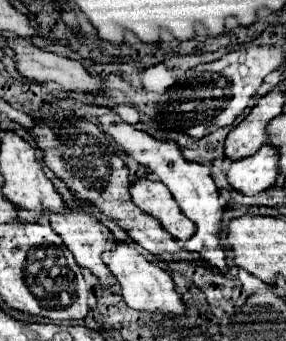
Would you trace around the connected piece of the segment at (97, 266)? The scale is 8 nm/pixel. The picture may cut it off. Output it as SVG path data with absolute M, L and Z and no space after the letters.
M68 209L68 213L62 213L62 215L50 213L48 219L50 219L52 229L62 237L64 245L72 251L72 255L74 255L74 259L78 261L80 267L88 269L94 277L98 277L98 283L100 283L100 285L110 287L110 285L116 285L116 283L118 283L118 281L112 277L112 273L108 271L108 267L104 265L104 261L102 261L102 253L114 249L116 241L114 241L114 237L112 237L112 233L110 233L98 219L94 219L90 213L74 211L74 209Z

